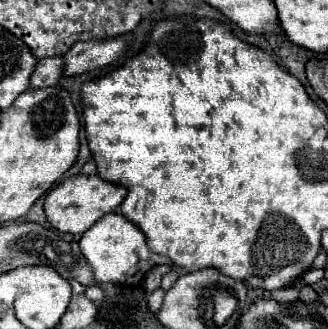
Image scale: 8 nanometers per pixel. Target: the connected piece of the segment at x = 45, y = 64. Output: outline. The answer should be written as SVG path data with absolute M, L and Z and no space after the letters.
M48 56L38 60L36 70L30 78L30 88L44 88L56 86L64 72L64 56Z

